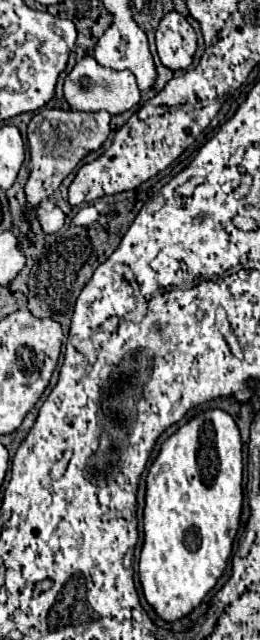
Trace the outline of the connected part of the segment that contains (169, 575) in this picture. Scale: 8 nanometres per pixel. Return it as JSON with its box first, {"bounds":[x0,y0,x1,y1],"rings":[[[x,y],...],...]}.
{"bounds":[140,409,242,621],"rings":[[[206,409],[170,435],[146,477],[144,545],[140,551],[140,583],[146,601],[166,621],[188,615],[216,585],[232,555],[242,511],[242,441],[236,421],[222,409]]]}

